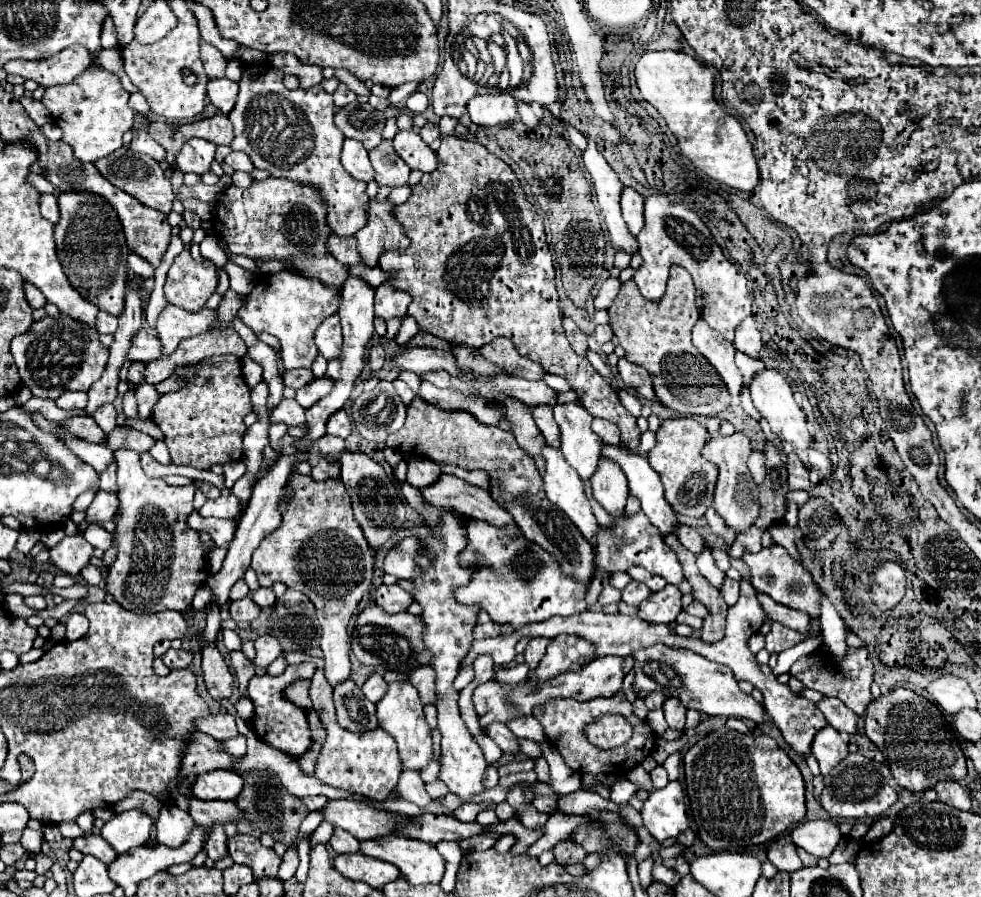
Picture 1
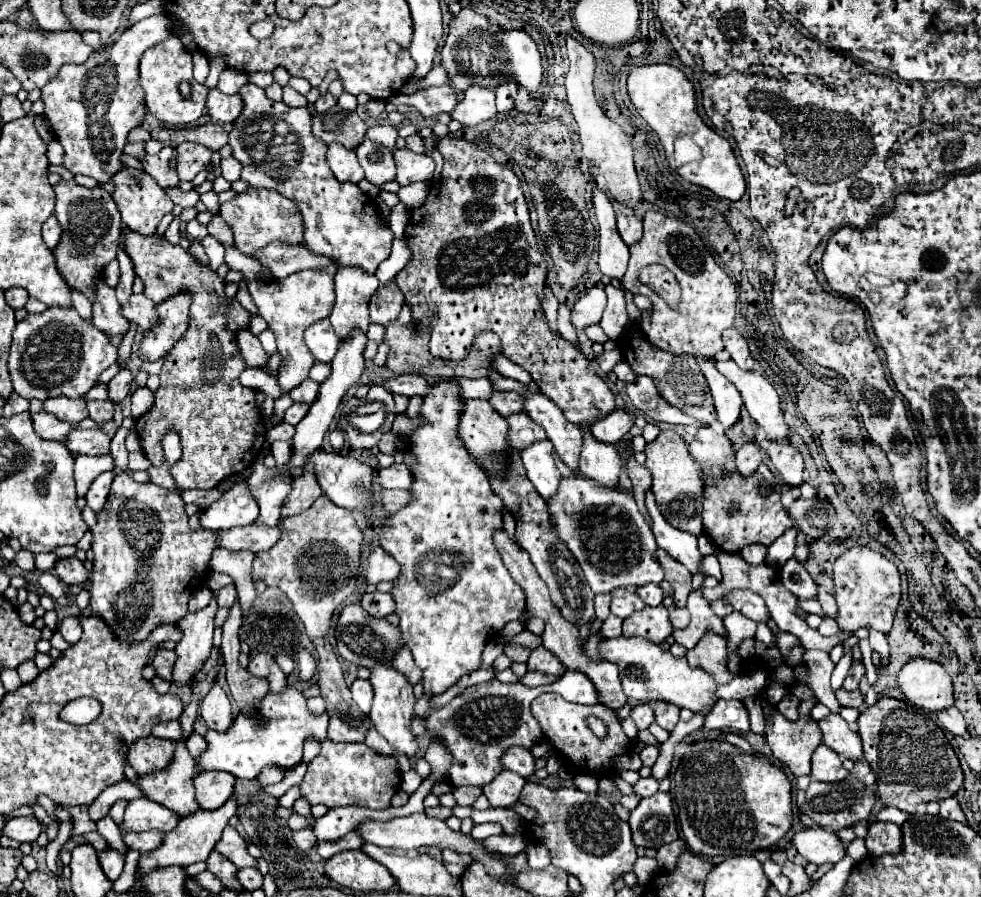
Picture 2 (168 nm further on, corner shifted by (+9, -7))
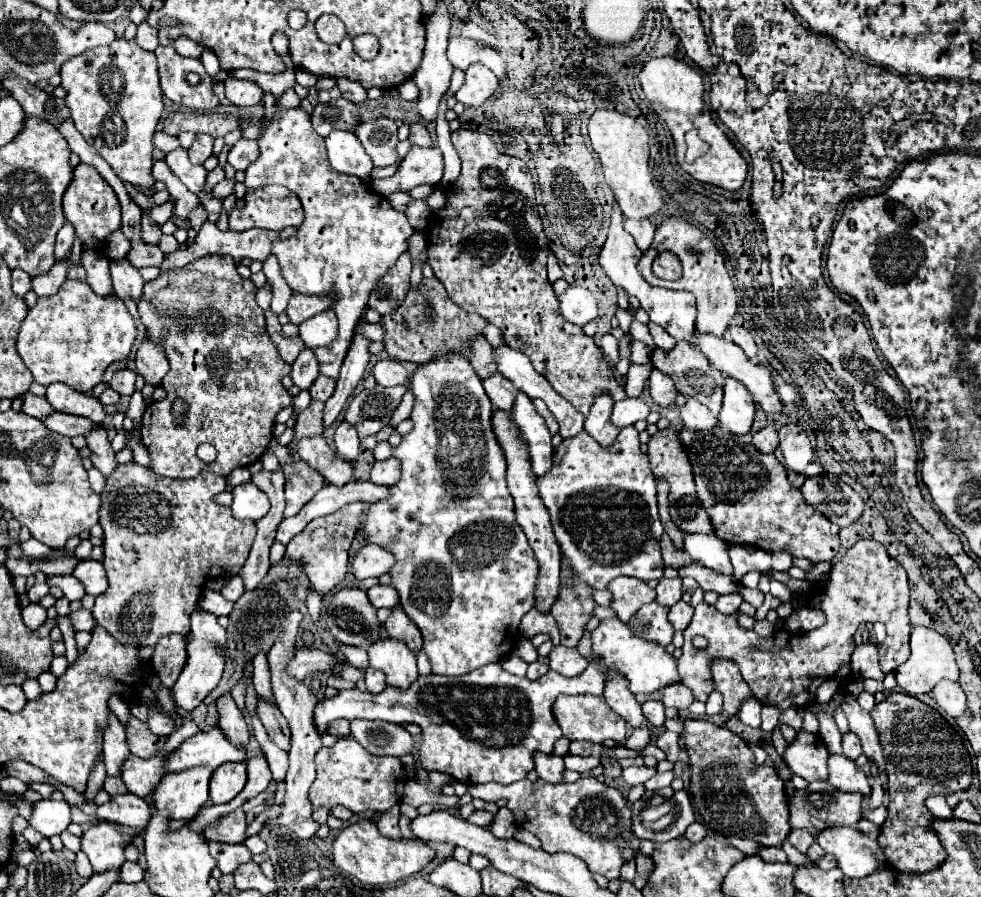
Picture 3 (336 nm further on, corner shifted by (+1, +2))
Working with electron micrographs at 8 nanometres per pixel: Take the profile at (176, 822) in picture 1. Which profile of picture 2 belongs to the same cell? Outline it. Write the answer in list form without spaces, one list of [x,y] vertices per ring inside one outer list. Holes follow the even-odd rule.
[[[158,830],[152,832],[140,832],[140,834],[128,834],[124,838],[124,844],[128,848],[134,848],[138,852],[148,852],[148,850],[156,850],[160,844],[164,842],[164,834]]]

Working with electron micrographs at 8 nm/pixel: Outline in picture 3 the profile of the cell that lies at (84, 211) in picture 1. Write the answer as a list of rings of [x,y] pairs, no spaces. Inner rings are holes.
[[[84,163],[74,169],[74,179],[68,191],[64,193],[64,215],[74,225],[82,243],[98,251],[104,249],[106,237],[112,231],[120,229],[120,203],[116,199],[116,193],[112,191],[112,187],[108,187],[108,183],[94,167],[88,167]]]

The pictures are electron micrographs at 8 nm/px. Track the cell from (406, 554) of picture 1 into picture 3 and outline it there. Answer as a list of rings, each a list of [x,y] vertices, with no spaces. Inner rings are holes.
[[[368,543],[354,557],[352,575],[358,581],[362,581],[368,577],[380,577],[388,573],[388,567],[392,567],[392,555],[388,555],[388,551],[384,551],[382,547]]]

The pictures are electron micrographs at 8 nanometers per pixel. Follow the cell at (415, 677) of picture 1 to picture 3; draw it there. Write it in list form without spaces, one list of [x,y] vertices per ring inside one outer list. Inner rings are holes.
[[[396,605],[392,609],[392,615],[386,619],[384,623],[384,629],[388,631],[390,637],[396,637],[396,639],[402,639],[408,643],[408,647],[418,653],[418,649],[422,647],[422,635],[420,635],[420,629],[416,627],[416,623],[404,613],[404,609],[400,605]]]

